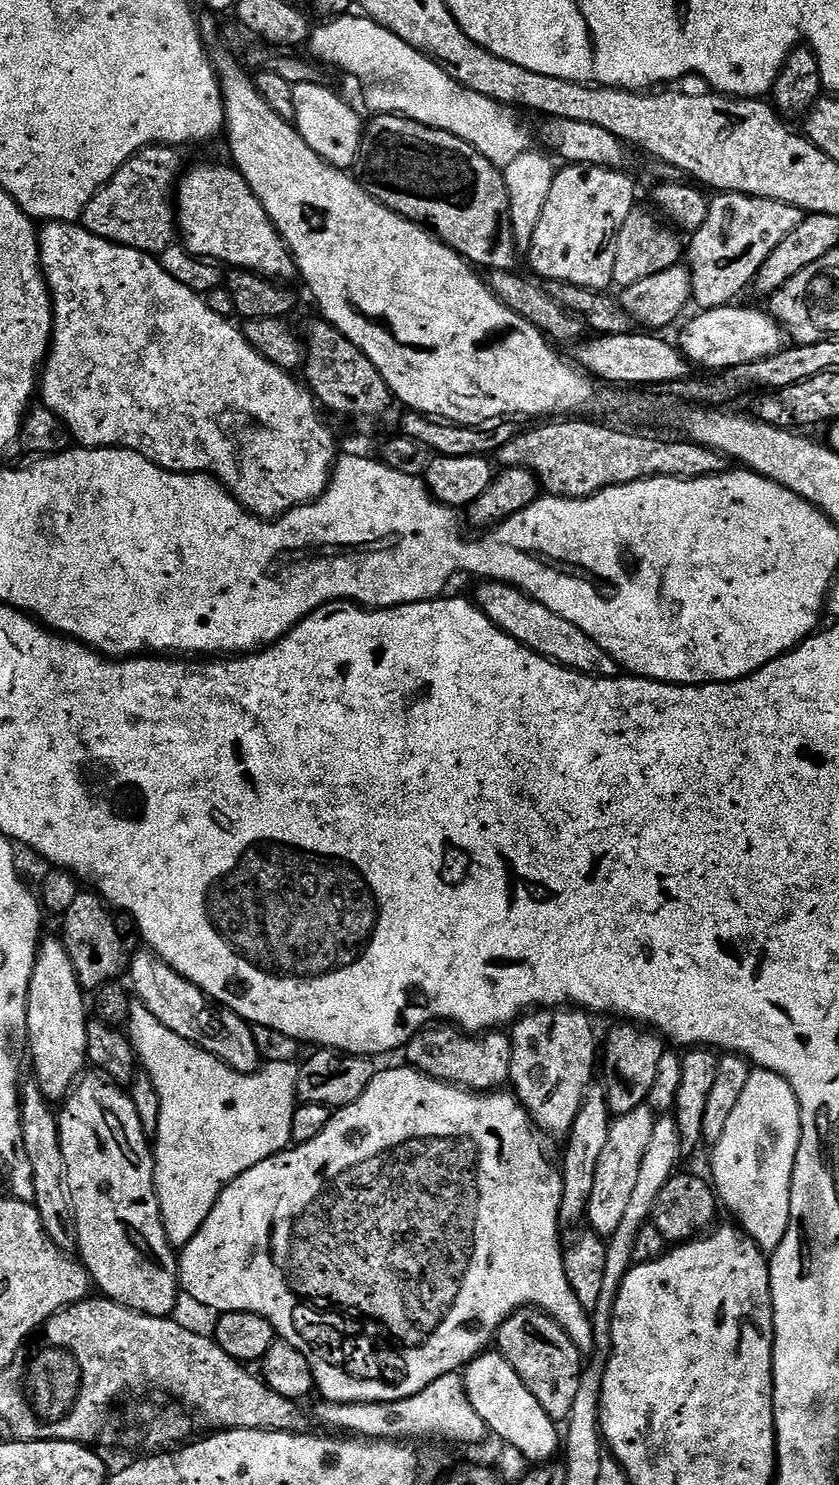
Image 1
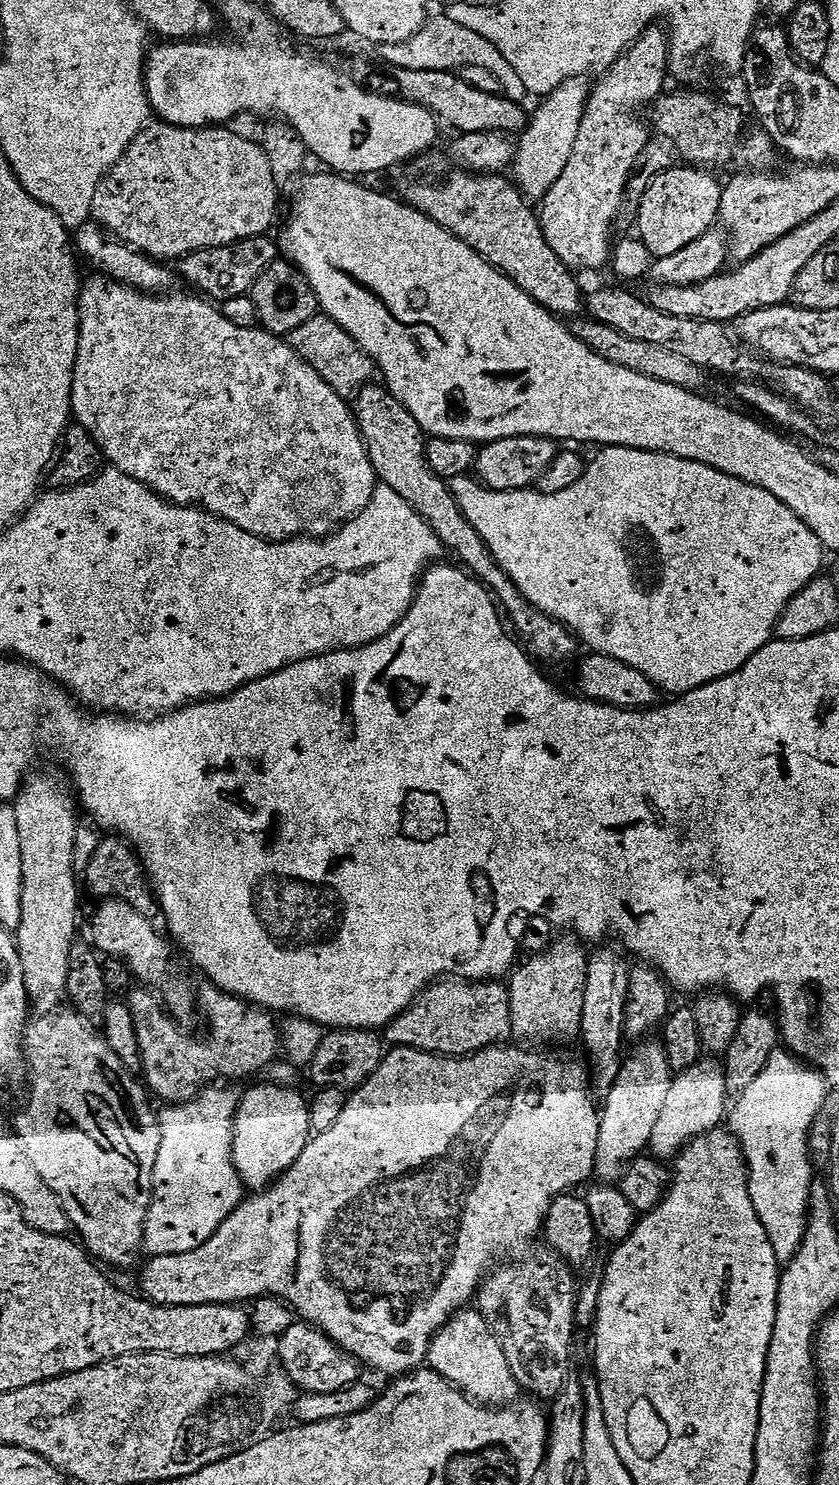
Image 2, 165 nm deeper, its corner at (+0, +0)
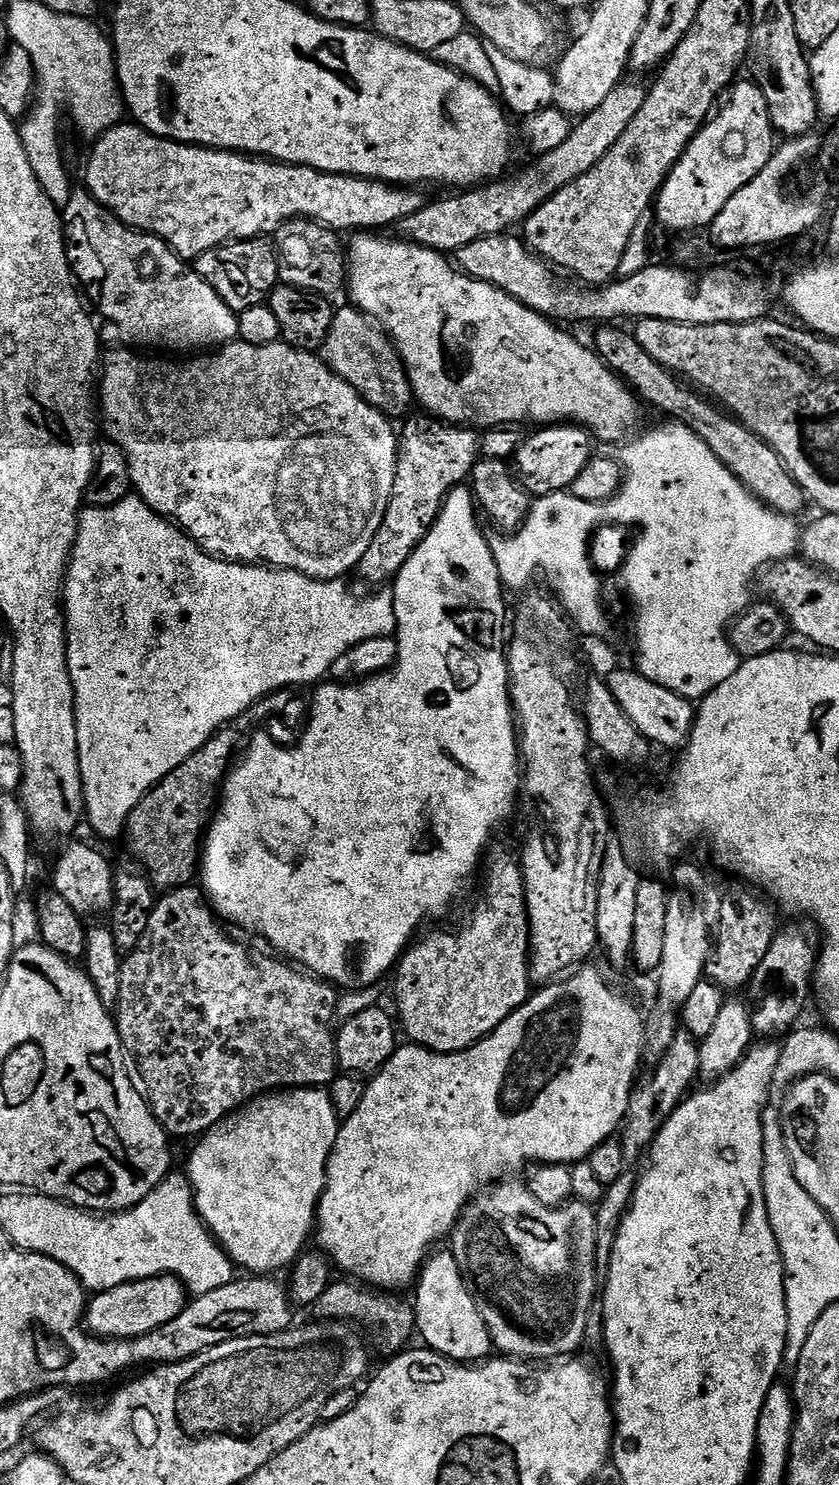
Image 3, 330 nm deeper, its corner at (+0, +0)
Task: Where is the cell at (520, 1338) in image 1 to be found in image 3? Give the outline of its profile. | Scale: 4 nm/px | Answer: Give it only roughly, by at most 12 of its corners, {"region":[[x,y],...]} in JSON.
{"region":[[481,1187],[450,1251],[497,1353],[581,1351],[596,1208]]}

